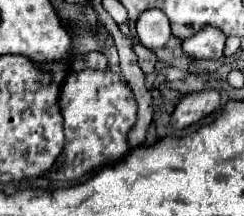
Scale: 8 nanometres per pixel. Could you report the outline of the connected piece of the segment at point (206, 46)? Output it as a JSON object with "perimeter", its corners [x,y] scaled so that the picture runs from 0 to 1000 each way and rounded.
{"perimeter":[[[840,116],[799,162],[750,190],[750,245],[783,273],[898,273],[914,264],[922,162],[898,125]]]}

